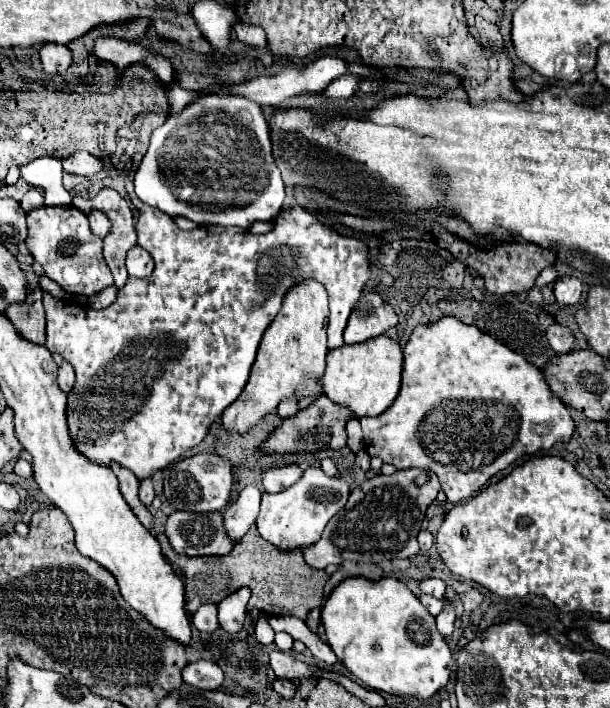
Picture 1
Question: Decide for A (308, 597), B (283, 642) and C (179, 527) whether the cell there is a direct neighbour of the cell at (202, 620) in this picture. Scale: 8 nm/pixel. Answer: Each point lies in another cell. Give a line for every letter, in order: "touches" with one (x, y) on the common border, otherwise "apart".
A: touches (202, 605)
B: apart
C: apart

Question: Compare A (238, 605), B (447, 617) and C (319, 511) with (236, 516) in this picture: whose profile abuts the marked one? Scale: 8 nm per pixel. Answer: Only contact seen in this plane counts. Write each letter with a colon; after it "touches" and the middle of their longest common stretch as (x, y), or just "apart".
A: apart
B: apart
C: touches (259, 508)

